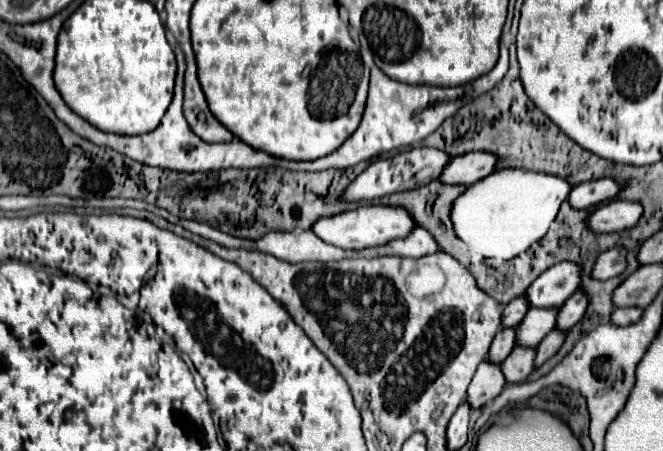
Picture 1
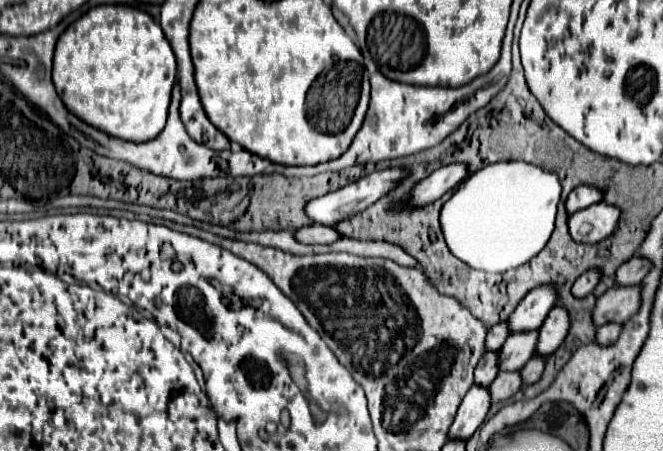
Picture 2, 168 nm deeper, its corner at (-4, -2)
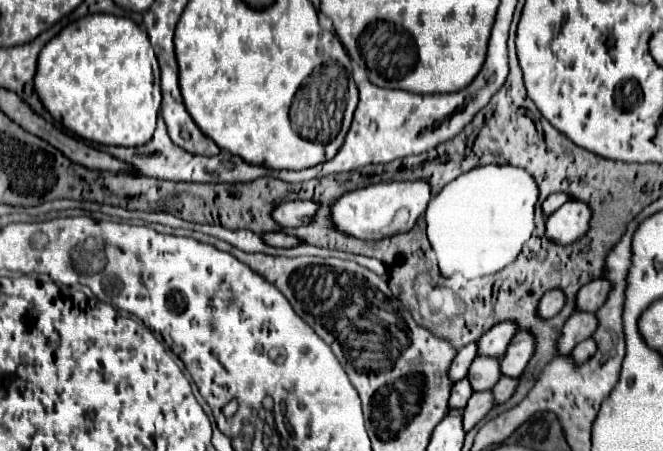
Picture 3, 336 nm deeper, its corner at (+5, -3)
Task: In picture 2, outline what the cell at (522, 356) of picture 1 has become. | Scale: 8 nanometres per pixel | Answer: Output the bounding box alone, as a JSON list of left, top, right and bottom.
[489,371,523,403]

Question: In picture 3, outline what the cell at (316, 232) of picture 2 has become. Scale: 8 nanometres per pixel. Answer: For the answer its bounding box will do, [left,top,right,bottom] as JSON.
[262,232,300,248]

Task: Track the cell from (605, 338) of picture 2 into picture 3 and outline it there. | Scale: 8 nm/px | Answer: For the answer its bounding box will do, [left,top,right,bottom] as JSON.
[572,338,596,366]

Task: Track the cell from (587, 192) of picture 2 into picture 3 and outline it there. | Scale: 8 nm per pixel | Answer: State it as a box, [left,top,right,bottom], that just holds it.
[542,192,570,216]

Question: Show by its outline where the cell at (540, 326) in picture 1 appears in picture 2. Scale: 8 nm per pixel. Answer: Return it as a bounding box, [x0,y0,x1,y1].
[499,331,537,371]

